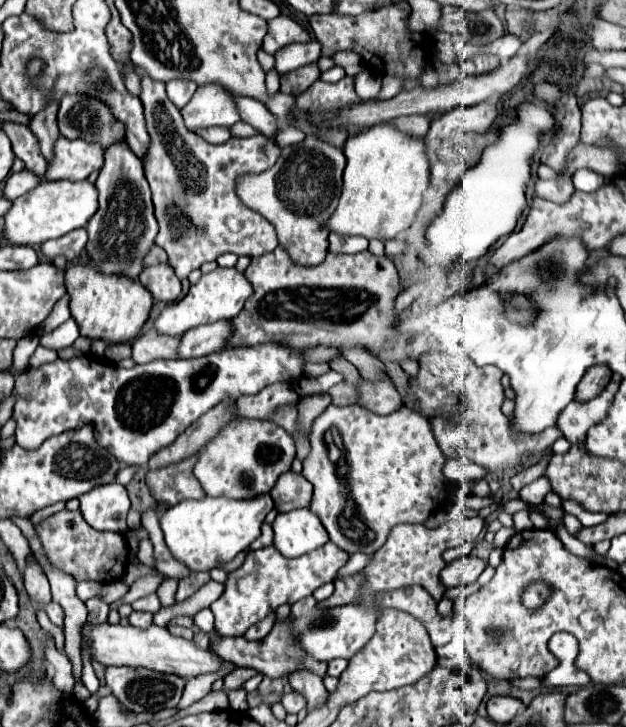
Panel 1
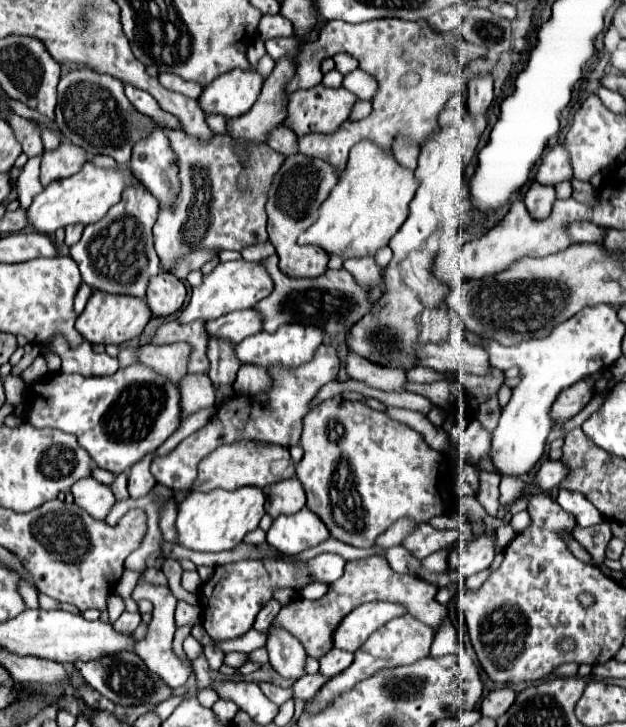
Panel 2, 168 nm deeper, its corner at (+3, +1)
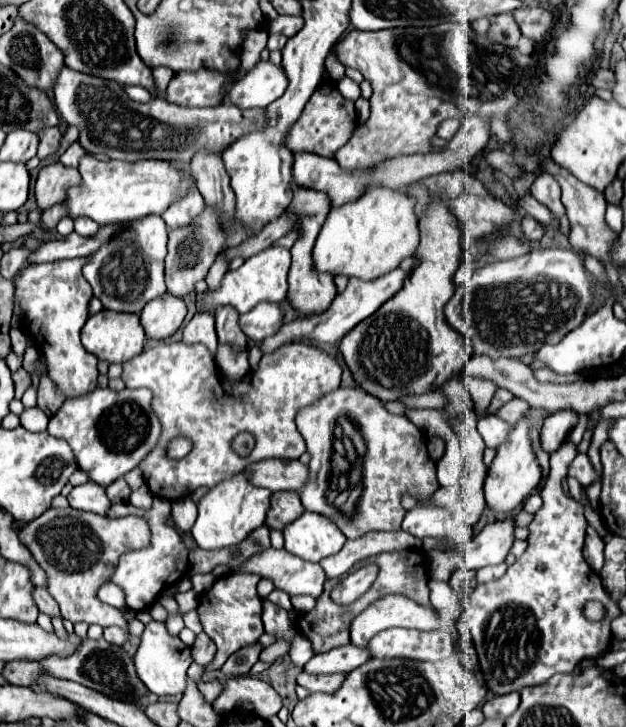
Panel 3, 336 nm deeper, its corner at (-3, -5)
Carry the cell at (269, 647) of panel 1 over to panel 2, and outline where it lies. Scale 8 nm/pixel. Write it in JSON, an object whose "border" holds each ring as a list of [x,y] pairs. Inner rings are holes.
{"border":[[[375,555],[375,557],[367,557],[367,559],[349,561],[345,565],[343,577],[329,585],[329,591],[325,597],[321,597],[317,601],[307,601],[301,597],[291,601],[287,607],[283,607],[277,613],[271,627],[281,627],[281,629],[289,631],[293,637],[297,637],[301,641],[307,655],[317,659],[317,657],[323,657],[323,653],[329,653],[329,649],[333,647],[331,635],[333,635],[335,627],[339,625],[339,621],[347,613],[351,613],[355,607],[359,607],[361,603],[367,603],[367,601],[399,603],[407,609],[407,613],[411,613],[413,617],[417,617],[419,621],[429,625],[431,629],[439,631],[439,627],[447,619],[447,607],[439,605],[435,601],[435,595],[437,595],[435,585],[431,585],[419,577],[395,573],[383,555]]]}

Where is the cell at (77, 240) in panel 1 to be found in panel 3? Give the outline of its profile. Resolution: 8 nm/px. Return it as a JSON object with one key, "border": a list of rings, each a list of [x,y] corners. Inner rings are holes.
{"border":[[[85,217],[75,219],[75,231],[77,231],[79,235],[83,235],[83,237],[91,237],[91,235],[95,235],[97,229],[99,229],[99,225],[93,223],[93,219],[85,219]]]}

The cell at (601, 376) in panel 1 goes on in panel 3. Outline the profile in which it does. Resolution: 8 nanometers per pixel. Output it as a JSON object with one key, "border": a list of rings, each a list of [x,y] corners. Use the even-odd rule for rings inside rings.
{"border":[[[557,411],[551,413],[541,429],[541,447],[547,453],[557,451],[557,447],[561,447],[561,443],[569,437],[567,433],[573,429],[573,425],[577,423],[577,413],[575,411]]]}

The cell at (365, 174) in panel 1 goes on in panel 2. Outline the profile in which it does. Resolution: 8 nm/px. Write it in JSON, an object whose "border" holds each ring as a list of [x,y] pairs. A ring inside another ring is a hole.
{"border":[[[359,141],[351,149],[347,169],[341,173],[339,183],[333,187],[327,201],[321,205],[319,219],[305,233],[301,233],[299,243],[301,245],[319,245],[327,253],[337,253],[343,259],[375,255],[377,249],[389,245],[391,237],[405,223],[405,219],[409,215],[409,203],[415,197],[417,187],[419,187],[419,183],[417,183],[415,171],[397,163],[395,155],[389,149],[379,149],[379,145],[375,145],[373,141]]]}

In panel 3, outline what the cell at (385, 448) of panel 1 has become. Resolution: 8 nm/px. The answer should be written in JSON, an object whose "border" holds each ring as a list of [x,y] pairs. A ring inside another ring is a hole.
{"border":[[[339,387],[337,391],[331,391],[321,397],[319,403],[299,411],[295,421],[307,443],[307,451],[311,453],[311,479],[301,491],[301,503],[307,511],[317,511],[333,519],[347,539],[357,539],[369,531],[401,529],[405,517],[405,509],[399,503],[401,493],[431,497],[439,489],[435,461],[427,453],[427,437],[423,431],[407,417],[389,413],[377,397],[365,393],[361,387]]]}

